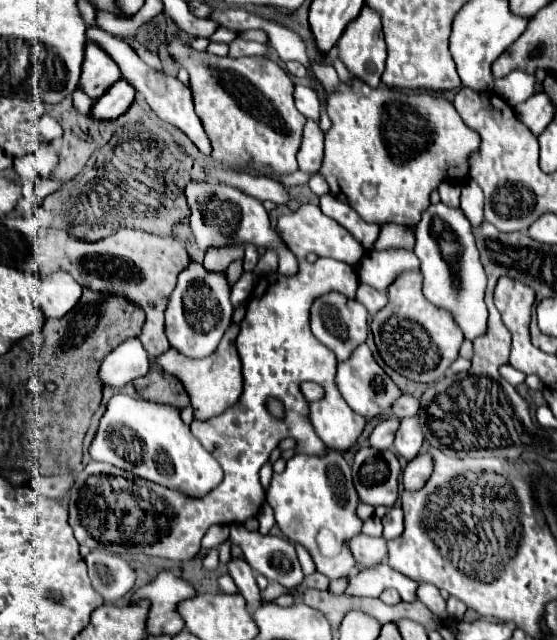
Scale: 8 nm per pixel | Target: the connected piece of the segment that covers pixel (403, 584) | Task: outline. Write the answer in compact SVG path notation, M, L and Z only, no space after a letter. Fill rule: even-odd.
M381 563L373 569L363 569L361 573L357 573L351 583L349 583L349 589L347 593L351 597L371 597L374 598L374 594L380 594L382 589L387 587L393 587L401 593L401 599L403 602L413 602L417 599L416 590L417 582L401 575L399 571L391 569L387 563Z

